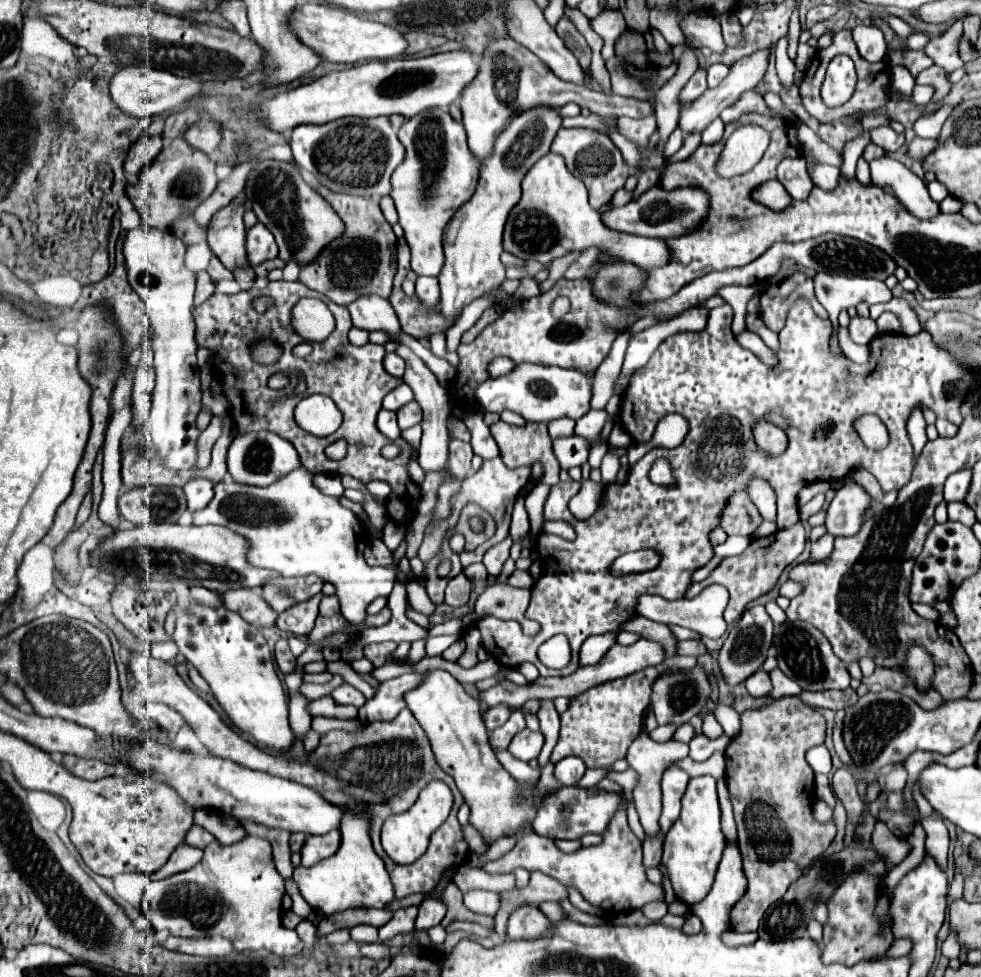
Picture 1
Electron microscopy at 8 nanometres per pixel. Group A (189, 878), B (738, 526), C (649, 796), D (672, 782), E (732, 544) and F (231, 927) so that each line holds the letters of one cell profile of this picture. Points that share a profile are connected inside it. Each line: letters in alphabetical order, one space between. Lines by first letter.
A F
B
C
D
E

